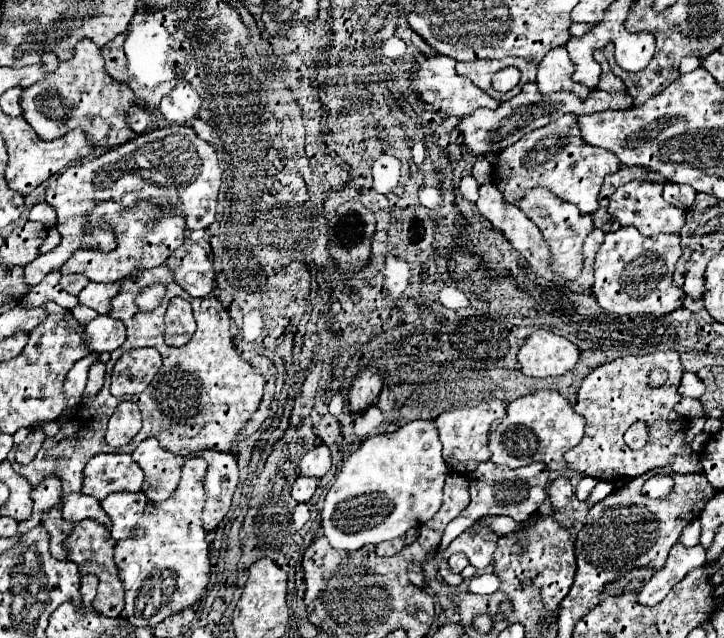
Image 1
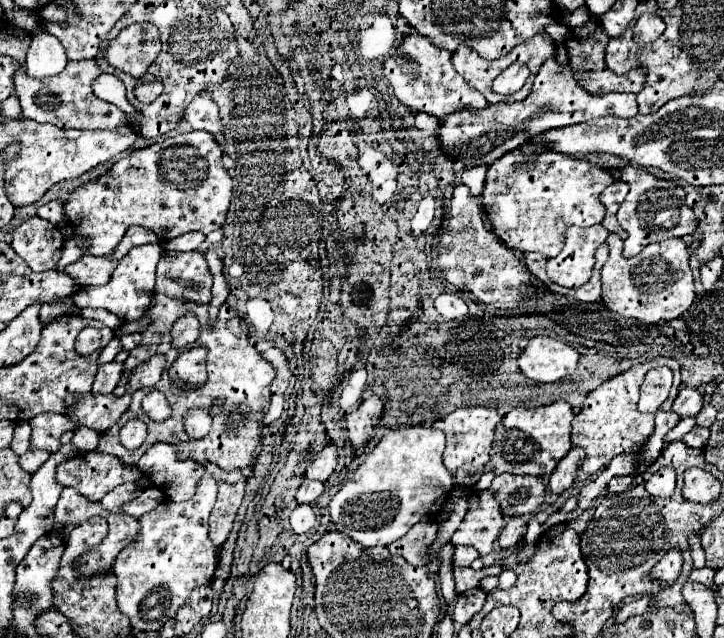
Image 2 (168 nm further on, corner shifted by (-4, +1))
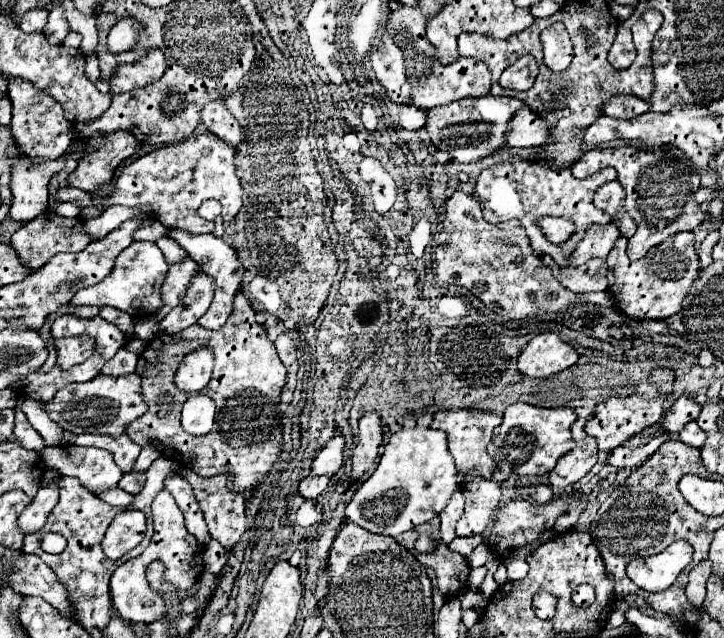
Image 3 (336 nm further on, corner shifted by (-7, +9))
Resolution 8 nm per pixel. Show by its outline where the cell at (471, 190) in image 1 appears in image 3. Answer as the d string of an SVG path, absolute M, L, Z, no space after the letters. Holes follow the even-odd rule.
M455 191L445 203L441 231L435 235L435 259L435 275L441 283L465 287L505 321L527 321L557 311L565 313L573 305L613 305L613 297L607 291L571 293L565 289L553 277L551 269L533 255L519 221L503 225L487 223L477 199L463 191Z

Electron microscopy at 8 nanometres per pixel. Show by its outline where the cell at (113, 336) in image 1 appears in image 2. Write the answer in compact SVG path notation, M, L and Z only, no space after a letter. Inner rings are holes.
M122 327L120 329L114 329L114 335L120 339L124 351L132 351L140 343L140 333L124 333Z

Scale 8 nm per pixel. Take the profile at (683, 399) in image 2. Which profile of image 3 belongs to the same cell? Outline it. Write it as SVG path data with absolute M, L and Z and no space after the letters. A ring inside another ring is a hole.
M679 397L675 401L675 405L663 415L663 421L661 421L661 427L665 433L669 435L675 435L679 433L689 421L695 421L699 417L699 411L701 411L701 405L693 401L693 397Z

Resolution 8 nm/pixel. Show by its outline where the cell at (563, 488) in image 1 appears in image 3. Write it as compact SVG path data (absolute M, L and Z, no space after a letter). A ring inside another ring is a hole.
M577 419L573 423L571 431L577 447L571 449L567 455L563 455L557 461L555 469L549 473L549 483L555 489L565 489L567 485L577 483L597 463L597 445L595 439L583 431L585 423L587 419Z

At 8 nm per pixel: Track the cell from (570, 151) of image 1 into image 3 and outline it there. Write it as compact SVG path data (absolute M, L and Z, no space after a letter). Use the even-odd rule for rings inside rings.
M515 159L509 163L497 163L497 165L491 165L489 169L485 169L477 179L475 197L483 209L485 221L489 221L489 223L501 223L501 221L509 221L509 219L521 221L535 255L551 255L553 261L559 263L559 267L567 267L571 249L575 249L575 245L579 245L579 241L583 239L583 233L591 225L611 223L611 217L593 205L593 195L603 183L613 181L615 177L617 177L617 173L613 167L605 167L587 179L577 179L577 177L573 177L571 169L549 169L549 167L543 167L541 163ZM541 215L571 219L577 227L577 233L565 243L565 247L553 245L547 241L547 237L535 225L535 221Z

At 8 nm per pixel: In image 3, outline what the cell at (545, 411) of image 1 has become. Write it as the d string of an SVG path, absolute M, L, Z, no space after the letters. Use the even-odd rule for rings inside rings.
M513 403L511 407L507 407L503 423L497 429L499 433L493 435L493 459L497 463L493 481L505 481L511 473L519 477L535 477L549 473L555 467L557 459L575 447L575 441L571 437L571 425L575 419L577 415L567 407L543 409L527 403Z

